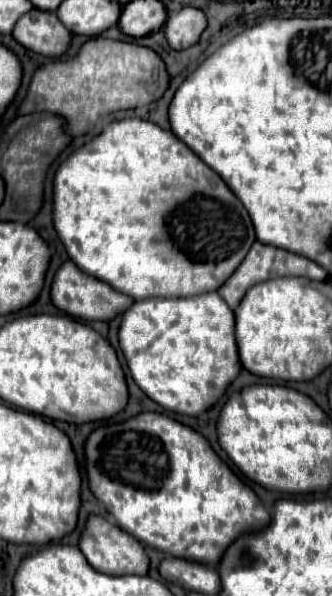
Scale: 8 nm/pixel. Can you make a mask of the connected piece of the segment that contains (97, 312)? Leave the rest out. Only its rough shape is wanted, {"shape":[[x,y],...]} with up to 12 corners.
{"shape":[[65,261],[49,295],[57,309],[109,321],[131,297]]}

